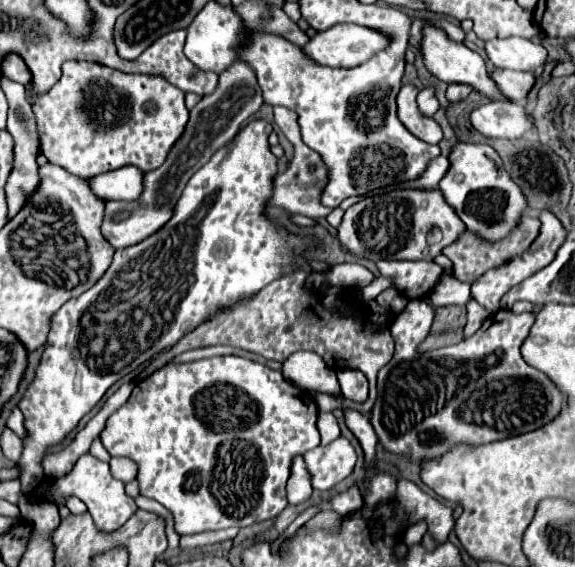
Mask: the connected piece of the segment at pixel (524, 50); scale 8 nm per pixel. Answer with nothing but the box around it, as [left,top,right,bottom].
[485,38,547,72]

